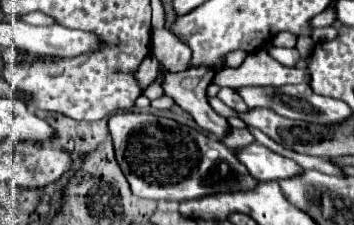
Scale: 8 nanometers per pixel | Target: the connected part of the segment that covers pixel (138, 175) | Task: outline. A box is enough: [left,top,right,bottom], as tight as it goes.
[108,113,258,201]

